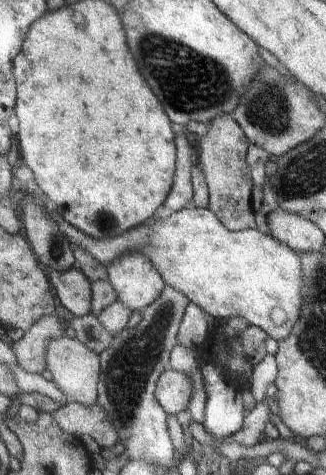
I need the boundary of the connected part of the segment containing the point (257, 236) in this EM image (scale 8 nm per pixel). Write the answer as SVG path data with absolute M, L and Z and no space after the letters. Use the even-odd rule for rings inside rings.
M48 203L45 209L58 221L72 245L82 247L104 266L127 252L143 252L156 265L166 285L182 291L191 302L209 312L217 321L225 318L245 318L251 326L261 327L271 338L279 341L291 335L294 325L300 318L304 304L302 257L300 252L269 233L261 233L257 229L231 231L208 207L197 208L195 205L194 209L183 208L168 218L154 218L152 222L133 228L116 238L98 240L73 227L59 215L52 204Z

